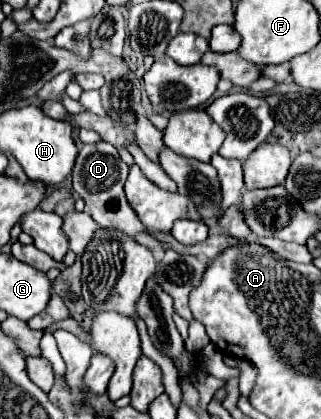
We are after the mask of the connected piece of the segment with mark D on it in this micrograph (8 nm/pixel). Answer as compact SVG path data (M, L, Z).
M108 142L98 144L84 144L78 152L74 174L72 174L72 190L80 194L80 198L86 202L86 208L90 208L92 218L102 228L116 228L126 232L128 236L134 236L136 232L146 232L140 224L136 212L130 208L126 196L124 196L124 182L128 176L128 166L120 160L118 150Z

